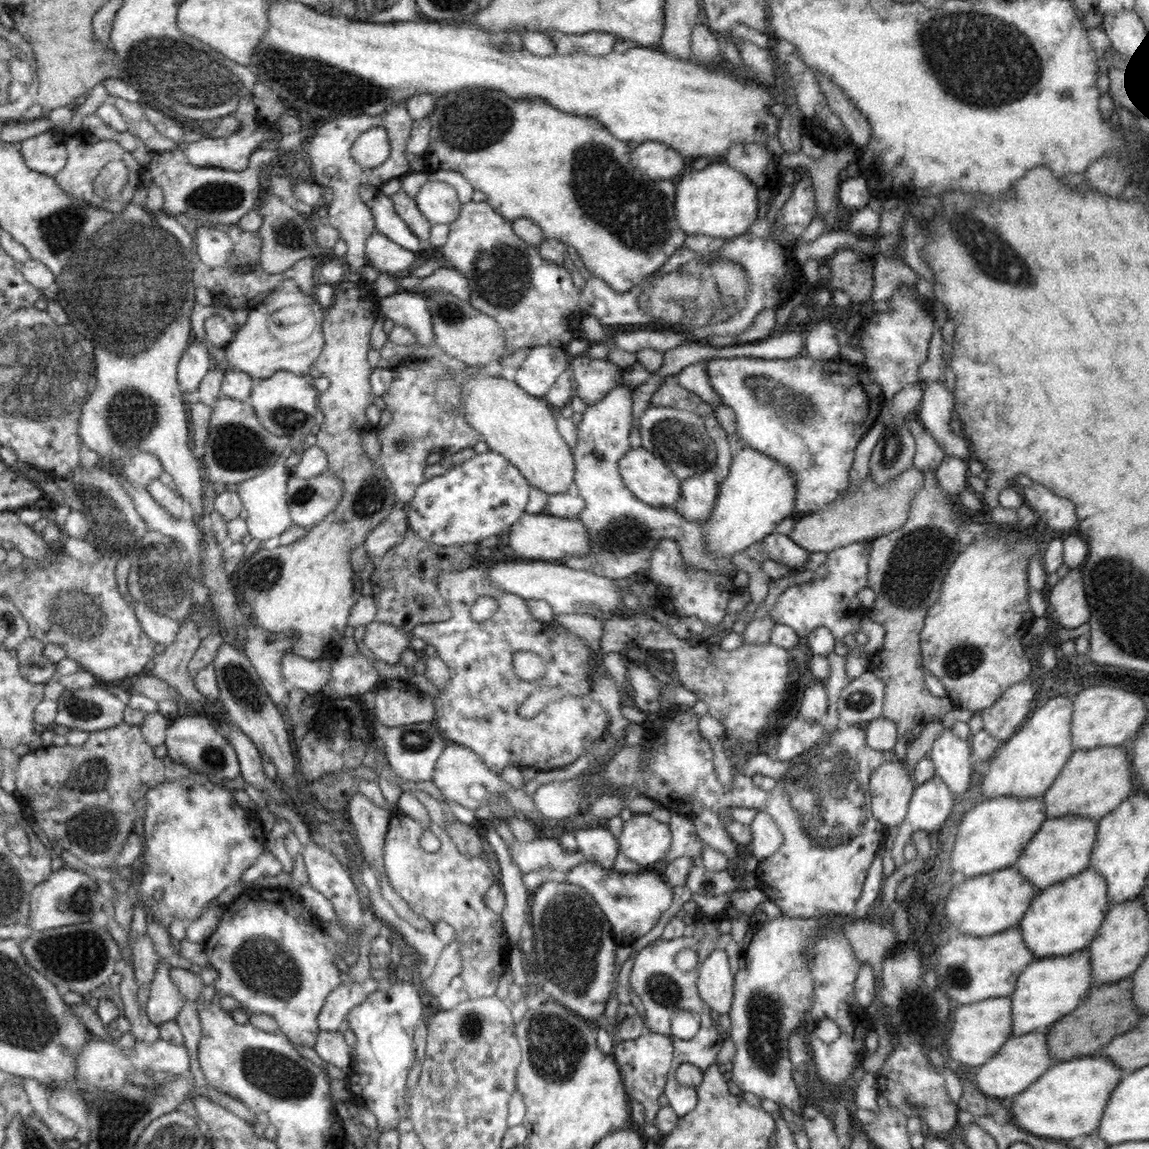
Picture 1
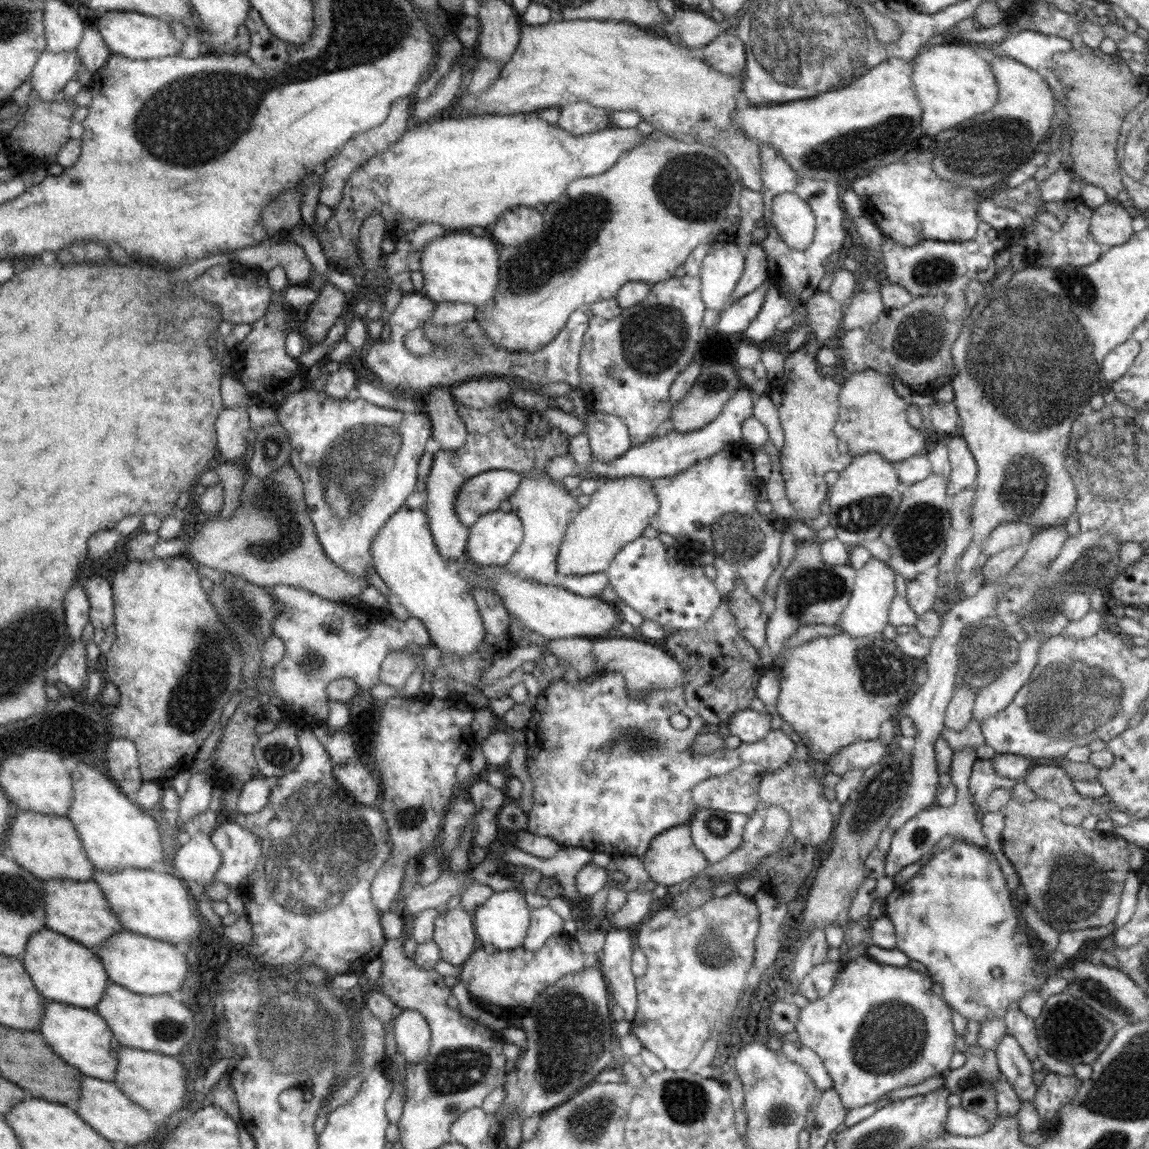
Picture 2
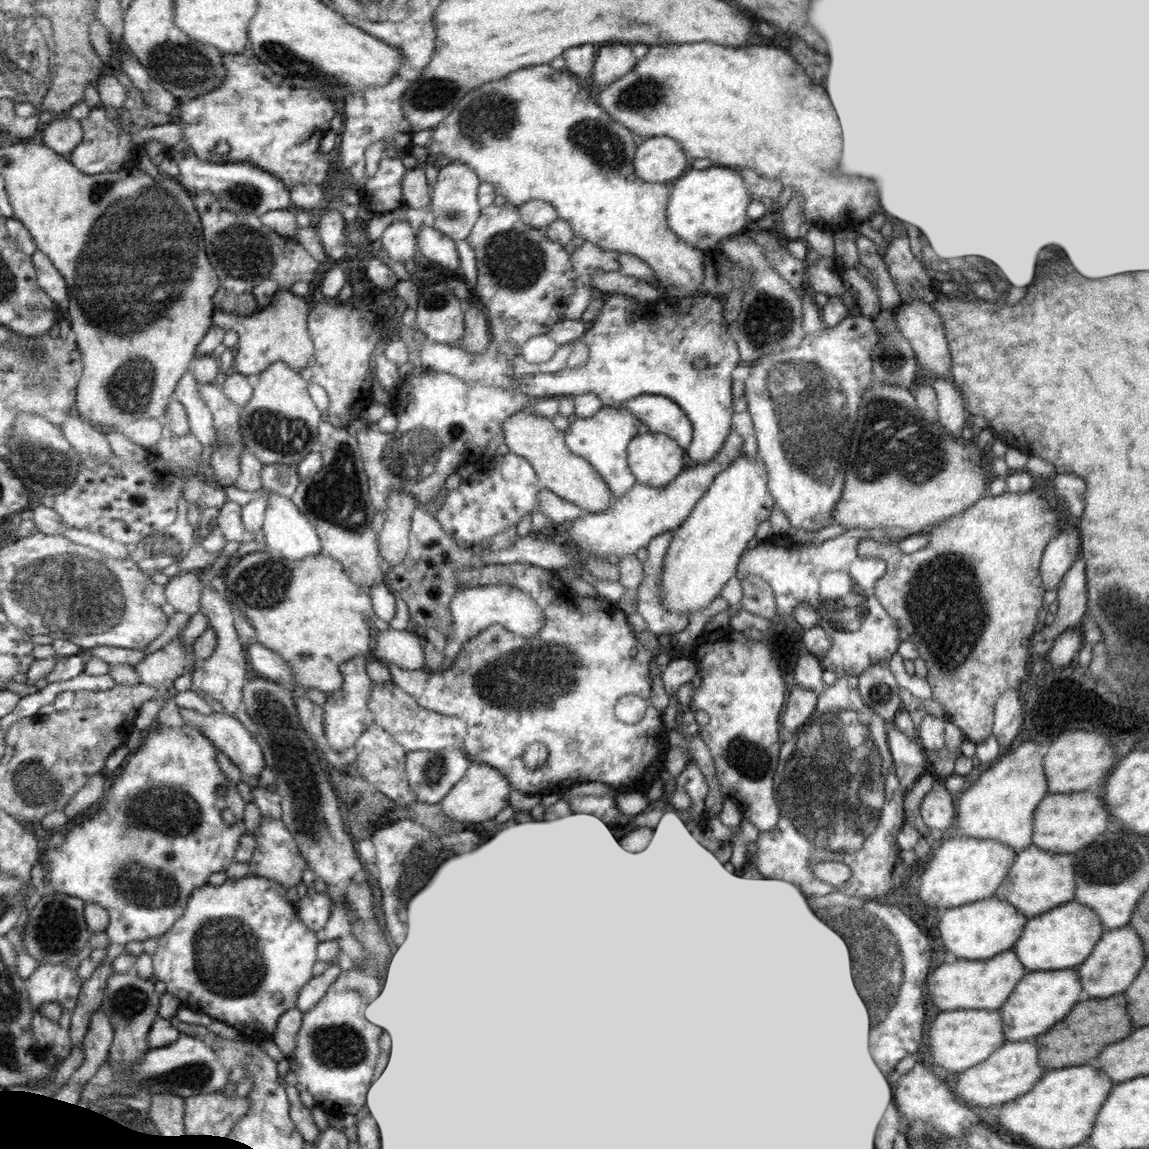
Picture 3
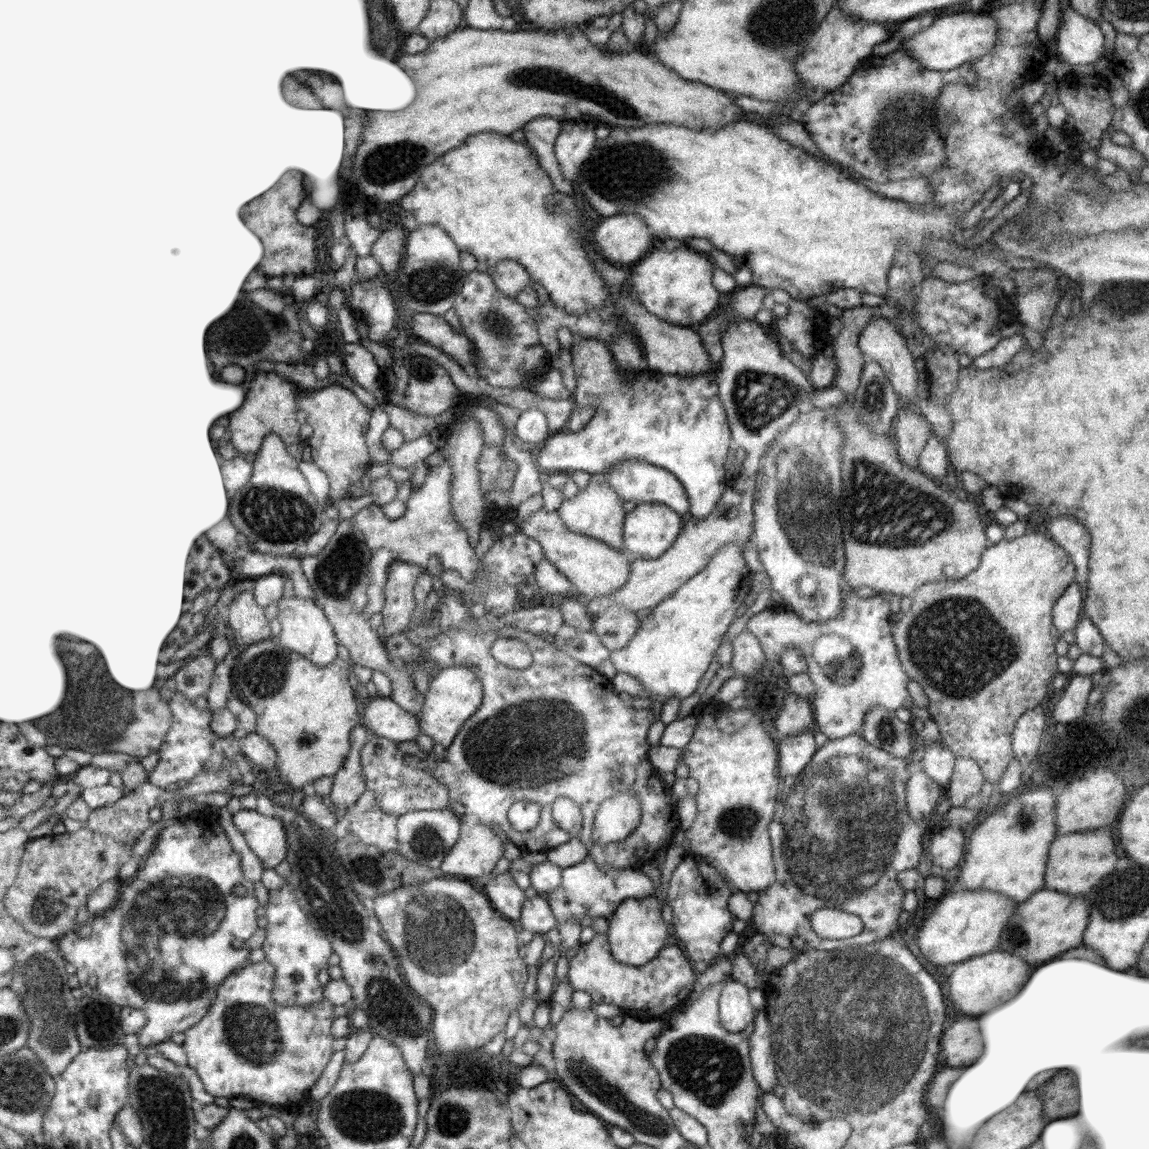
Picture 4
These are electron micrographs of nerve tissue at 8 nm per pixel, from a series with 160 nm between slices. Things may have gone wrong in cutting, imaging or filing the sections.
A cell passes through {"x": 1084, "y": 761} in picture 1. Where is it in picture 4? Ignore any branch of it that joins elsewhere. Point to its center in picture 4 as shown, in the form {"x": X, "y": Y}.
{"x": 1074, "y": 863}

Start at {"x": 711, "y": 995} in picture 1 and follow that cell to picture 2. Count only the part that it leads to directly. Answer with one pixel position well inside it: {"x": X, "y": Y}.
{"x": 413, "y": 1036}

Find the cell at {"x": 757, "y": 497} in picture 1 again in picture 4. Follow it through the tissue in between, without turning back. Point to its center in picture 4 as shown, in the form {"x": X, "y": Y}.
{"x": 673, "y": 647}

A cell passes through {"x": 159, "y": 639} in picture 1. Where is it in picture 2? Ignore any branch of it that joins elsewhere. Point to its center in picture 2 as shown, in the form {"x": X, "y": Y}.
{"x": 993, "y": 698}

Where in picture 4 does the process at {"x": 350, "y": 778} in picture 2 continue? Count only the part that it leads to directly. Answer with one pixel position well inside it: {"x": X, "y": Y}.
{"x": 793, "y": 753}

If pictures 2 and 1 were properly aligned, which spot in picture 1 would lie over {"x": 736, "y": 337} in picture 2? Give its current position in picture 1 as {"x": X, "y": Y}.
{"x": 419, "y": 258}

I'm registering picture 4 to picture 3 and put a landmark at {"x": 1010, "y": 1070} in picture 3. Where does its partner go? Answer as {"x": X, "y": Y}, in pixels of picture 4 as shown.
{"x": 1027, "y": 1116}

